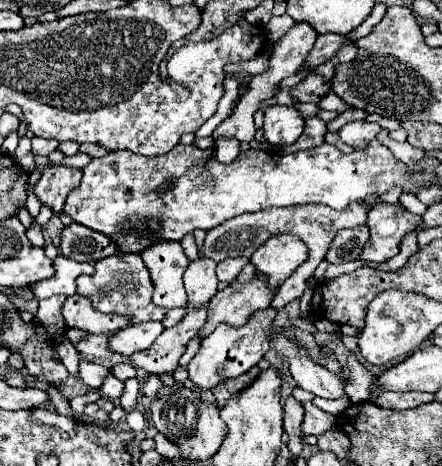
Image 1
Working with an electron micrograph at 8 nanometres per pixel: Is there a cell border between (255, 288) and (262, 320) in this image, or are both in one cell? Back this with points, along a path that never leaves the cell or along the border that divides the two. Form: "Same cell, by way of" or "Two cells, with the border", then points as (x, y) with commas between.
Two cells, with the border (202, 338), (213, 333), (221, 323), (226, 323), (228, 326), (233, 327), (242, 327), (247, 323), (252, 314), (268, 309), (271, 306)

